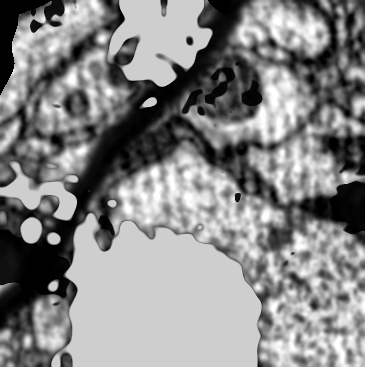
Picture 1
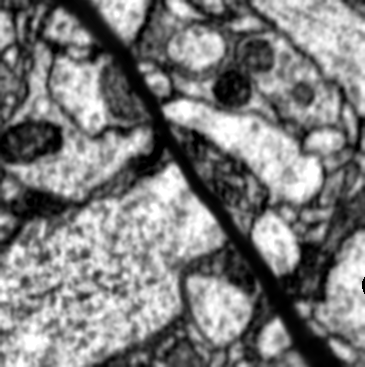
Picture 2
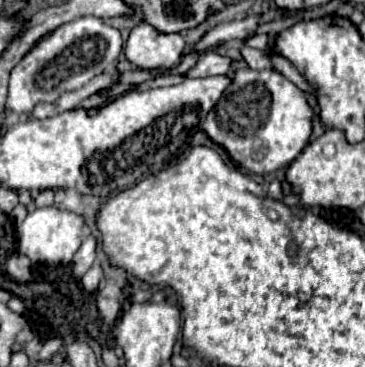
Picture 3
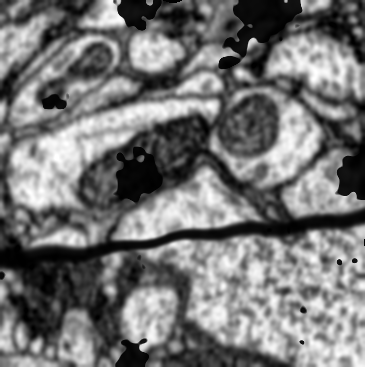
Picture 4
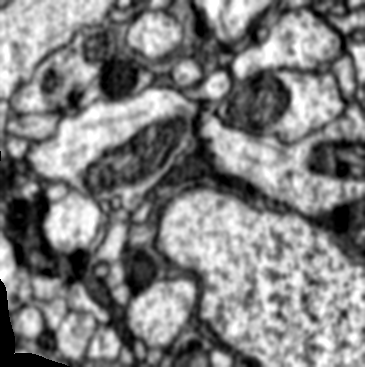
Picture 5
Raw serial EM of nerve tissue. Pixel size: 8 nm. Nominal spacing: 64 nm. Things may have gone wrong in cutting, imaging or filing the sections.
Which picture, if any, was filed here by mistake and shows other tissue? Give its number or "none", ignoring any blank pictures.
none

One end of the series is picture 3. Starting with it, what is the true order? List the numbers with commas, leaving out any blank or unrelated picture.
3, 4, 1, 2, 5

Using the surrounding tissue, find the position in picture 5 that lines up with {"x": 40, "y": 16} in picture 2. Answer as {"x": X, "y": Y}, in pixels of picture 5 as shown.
{"x": 349, "y": 37}

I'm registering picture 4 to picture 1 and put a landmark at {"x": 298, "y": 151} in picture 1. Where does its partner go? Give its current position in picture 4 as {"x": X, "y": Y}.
{"x": 314, "y": 183}

